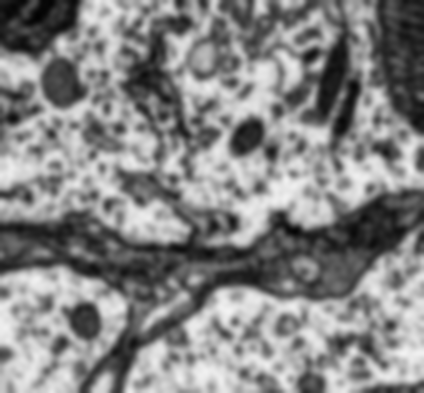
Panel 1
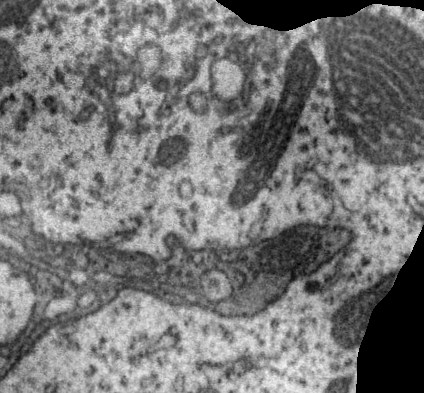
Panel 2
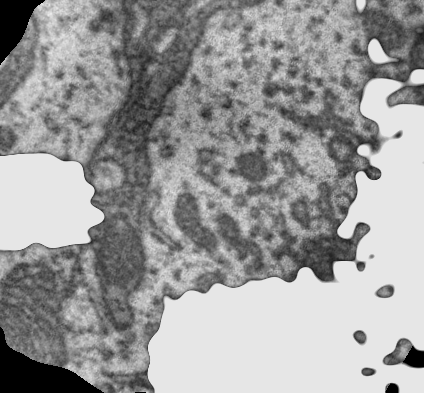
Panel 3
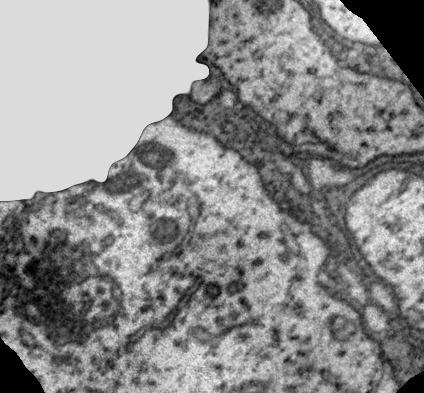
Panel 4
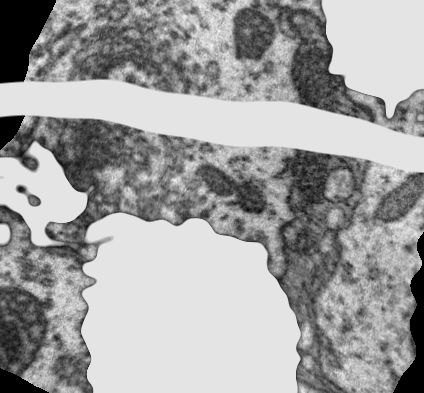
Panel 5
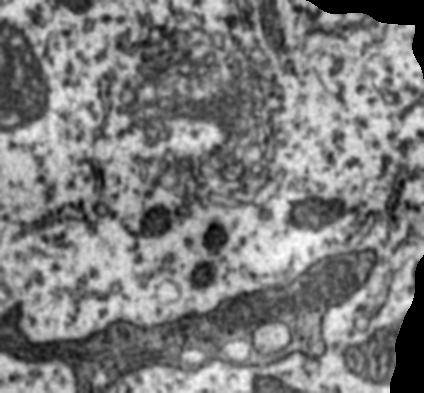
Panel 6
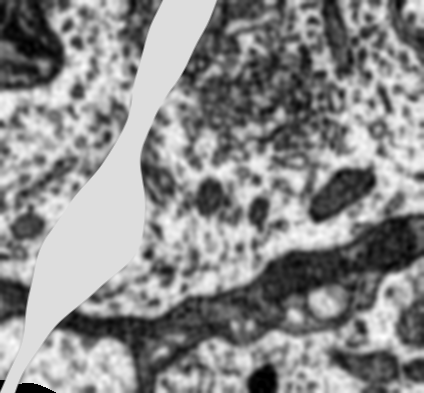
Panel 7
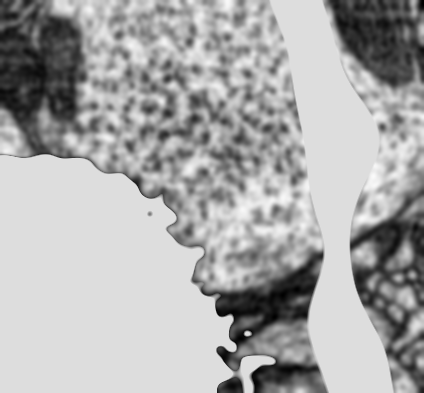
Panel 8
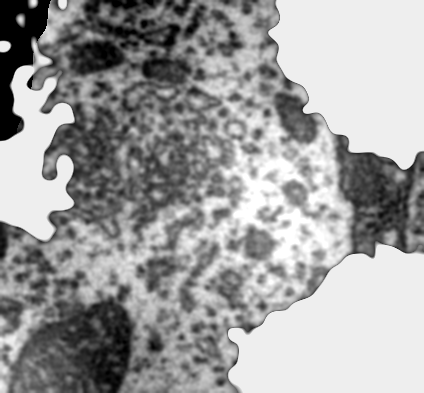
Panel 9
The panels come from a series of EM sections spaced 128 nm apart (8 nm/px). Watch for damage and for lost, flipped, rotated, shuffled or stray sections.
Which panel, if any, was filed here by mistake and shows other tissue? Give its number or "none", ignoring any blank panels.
8

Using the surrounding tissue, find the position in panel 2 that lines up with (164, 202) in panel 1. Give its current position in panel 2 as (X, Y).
(84, 189)

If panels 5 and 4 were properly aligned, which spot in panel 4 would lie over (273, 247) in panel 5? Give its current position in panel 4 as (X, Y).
(235, 162)

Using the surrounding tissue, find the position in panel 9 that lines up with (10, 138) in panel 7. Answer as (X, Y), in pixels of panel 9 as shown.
(164, 388)

